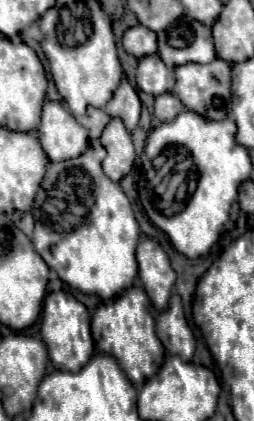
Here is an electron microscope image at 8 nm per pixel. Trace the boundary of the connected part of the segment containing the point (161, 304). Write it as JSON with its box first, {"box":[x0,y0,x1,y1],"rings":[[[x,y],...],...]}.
{"box":[136,236,176,312],"rings":[[[144,236],[136,248],[136,260],[142,287],[152,306],[158,312],[168,310],[168,300],[176,282],[176,272],[172,270],[172,264],[158,240]]]}

